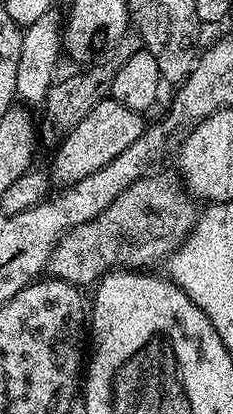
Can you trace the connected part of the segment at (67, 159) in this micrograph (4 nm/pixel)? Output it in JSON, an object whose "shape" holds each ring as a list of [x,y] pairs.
{"shape":[[[112,96],[96,104],[73,130],[60,139],[61,147],[53,158],[52,181],[68,187],[111,164],[117,156],[127,152],[127,148],[131,148],[131,144],[135,144],[145,131],[147,122],[141,118],[144,118],[142,111],[123,108],[123,104],[116,102]]]}

